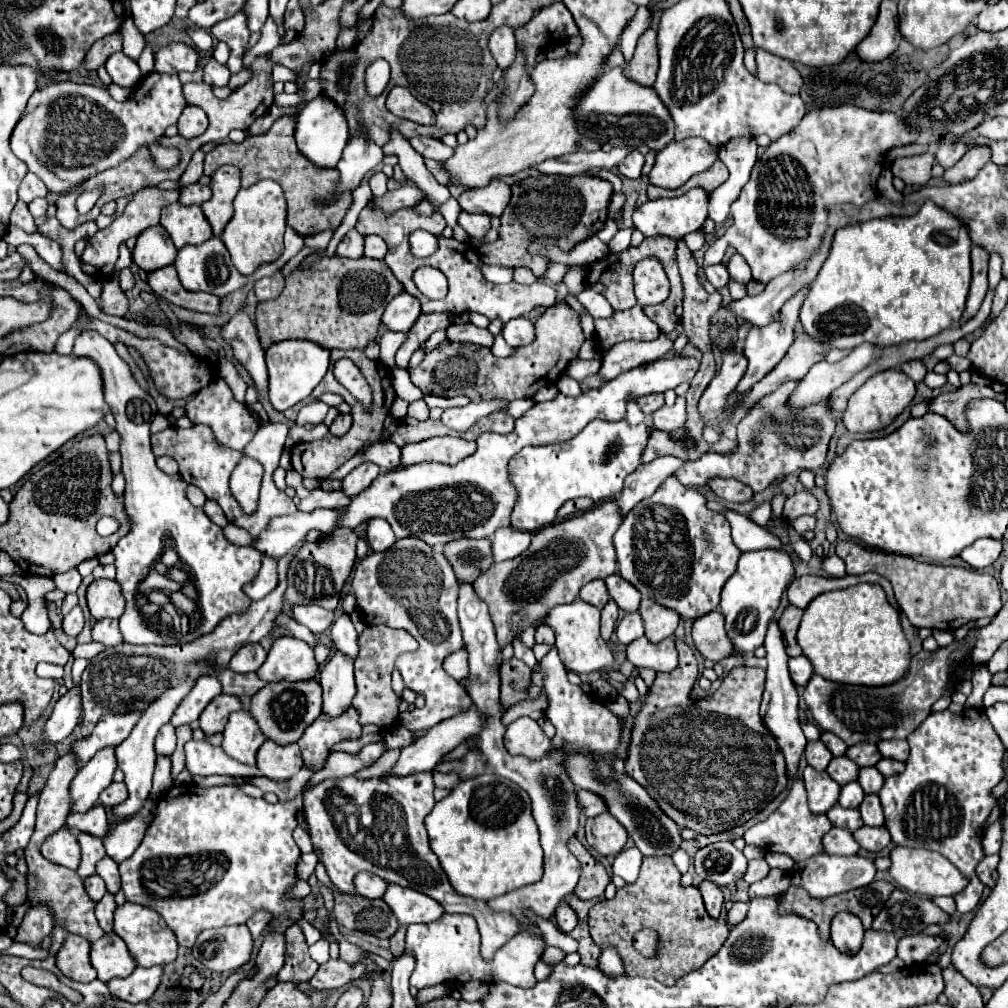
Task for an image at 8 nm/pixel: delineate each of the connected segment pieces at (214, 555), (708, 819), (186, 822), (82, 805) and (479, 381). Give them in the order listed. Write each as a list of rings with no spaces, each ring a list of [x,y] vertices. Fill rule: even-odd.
[[[84,330],[78,334],[74,342],[74,356],[88,356],[92,358],[100,370],[104,370],[104,384],[106,384],[106,402],[112,406],[112,414],[116,418],[116,430],[122,436],[122,474],[126,478],[126,516],[130,520],[130,532],[120,538],[116,548],[112,550],[116,556],[116,580],[122,586],[122,594],[126,598],[126,610],[120,616],[120,632],[124,642],[128,644],[174,644],[176,638],[168,636],[160,630],[160,618],[140,616],[140,594],[138,584],[148,576],[150,566],[160,560],[168,542],[190,568],[194,578],[194,586],[198,592],[198,606],[194,616],[190,616],[190,624],[182,628],[182,642],[192,642],[204,634],[210,634],[226,616],[242,614],[250,608],[252,600],[244,594],[244,584],[252,582],[260,570],[262,554],[256,548],[236,546],[224,538],[220,526],[216,526],[204,510],[196,510],[188,496],[188,484],[180,478],[180,474],[168,476],[158,470],[156,458],[150,448],[150,423],[136,424],[126,416],[126,404],[132,398],[145,399],[152,409],[152,414],[157,413],[156,403],[149,393],[144,392],[138,382],[134,380],[128,364],[118,356],[112,342],[102,338],[94,330]],[[168,540],[168,542],[166,542]],[[188,626],[188,630],[186,630]]]
[[[676,640],[676,648],[680,652],[680,664],[676,670],[668,672],[668,674],[656,674],[656,680],[648,692],[648,698],[642,704],[640,714],[634,718],[634,730],[632,730],[632,746],[628,750],[628,760],[626,760],[626,774],[630,778],[634,778],[636,782],[640,782],[640,786],[644,786],[648,790],[648,794],[652,794],[652,798],[656,798],[656,802],[662,806],[664,814],[668,814],[680,828],[690,828],[698,834],[718,834],[736,826],[746,824],[750,818],[754,818],[760,810],[764,810],[786,786],[788,786],[788,776],[786,776],[786,762],[784,756],[774,740],[774,736],[766,730],[758,710],[760,710],[760,702],[762,702],[762,692],[764,692],[766,671],[762,668],[750,668],[750,666],[740,666],[730,670],[730,674],[724,678],[724,686],[720,686],[712,696],[704,698],[704,700],[690,700],[690,688],[698,679],[699,669],[696,657],[690,648],[682,642]]]
[[[174,786],[158,800],[156,818],[150,822],[138,850],[120,864],[126,900],[156,910],[164,918],[166,926],[176,934],[178,944],[187,948],[194,946],[194,940],[202,930],[224,924],[246,924],[246,920],[260,910],[270,912],[274,920],[284,918],[298,924],[306,942],[314,944],[320,940],[320,932],[304,920],[302,898],[288,896],[298,882],[296,862],[300,858],[300,850],[292,838],[292,832],[298,826],[296,808],[302,808],[300,798],[270,804],[264,798],[250,798],[242,794],[238,786]]]
[[[104,748],[96,754],[70,784],[70,812],[88,812],[96,806],[100,792],[112,784],[112,774],[118,768],[114,748]]]
[[[558,302],[550,306],[534,324],[536,338],[528,346],[514,348],[514,354],[508,358],[496,358],[486,346],[458,344],[444,340],[436,350],[424,356],[422,364],[410,372],[412,384],[416,384],[422,392],[454,398],[466,396],[470,402],[484,400],[516,400],[516,398],[534,398],[534,394],[542,386],[554,384],[564,372],[572,358],[578,356],[578,350],[584,342],[580,314],[574,312],[566,302]],[[438,362],[456,362],[450,368],[442,370]]]

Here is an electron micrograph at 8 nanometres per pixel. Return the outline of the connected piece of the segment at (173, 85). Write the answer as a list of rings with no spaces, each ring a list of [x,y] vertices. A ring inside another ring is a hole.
[[[156,72],[148,74],[140,84],[140,92],[134,92],[128,98],[128,102],[116,102],[104,88],[96,88],[90,84],[76,84],[70,80],[52,82],[48,86],[36,90],[30,96],[24,116],[20,118],[20,122],[16,124],[16,128],[12,132],[10,146],[12,146],[12,152],[20,160],[24,160],[28,164],[28,168],[42,178],[42,182],[46,182],[50,186],[52,194],[64,194],[62,192],[64,186],[74,188],[80,182],[88,180],[92,174],[104,172],[108,168],[114,168],[114,166],[126,162],[142,146],[148,146],[150,150],[162,148],[160,138],[164,136],[164,130],[170,124],[178,122],[184,108],[186,108],[186,102],[182,96],[182,84],[176,74],[172,74],[172,76],[156,74]]]

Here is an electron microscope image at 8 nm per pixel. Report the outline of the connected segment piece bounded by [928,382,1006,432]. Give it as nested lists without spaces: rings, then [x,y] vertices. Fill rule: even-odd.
[[[968,384],[968,386],[962,386],[954,392],[948,392],[948,394],[940,394],[938,398],[930,400],[928,404],[928,412],[934,412],[934,414],[942,414],[946,416],[948,420],[952,420],[956,424],[956,428],[960,430],[968,430],[968,424],[966,424],[966,418],[964,418],[964,406],[974,400],[974,398],[994,398],[994,400],[1006,400],[1006,392],[994,392],[990,386],[978,386],[978,384]]]

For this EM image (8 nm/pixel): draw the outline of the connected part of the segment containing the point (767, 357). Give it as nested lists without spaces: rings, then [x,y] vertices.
[[[810,286],[802,288],[798,294],[794,294],[782,308],[780,308],[780,316],[774,324],[768,324],[768,326],[762,326],[762,328],[752,328],[748,338],[746,338],[746,346],[744,346],[744,356],[748,358],[748,370],[744,374],[744,378],[740,380],[740,386],[738,386],[738,392],[746,392],[748,388],[752,388],[760,378],[764,378],[782,358],[784,354],[788,352],[790,344],[794,342],[794,334],[796,334],[796,326],[798,326],[798,312],[802,308],[802,302],[804,298],[808,296],[808,290]]]

